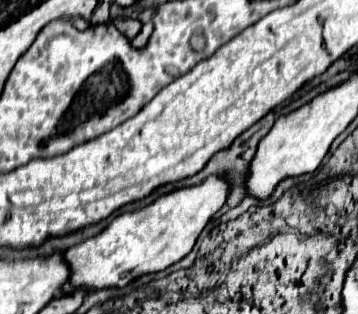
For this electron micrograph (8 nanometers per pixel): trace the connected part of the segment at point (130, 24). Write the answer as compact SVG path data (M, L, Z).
M118 18L116 20L116 26L118 30L122 30L122 34L126 34L130 40L134 40L134 36L140 32L142 24L140 20L128 20L128 18Z

